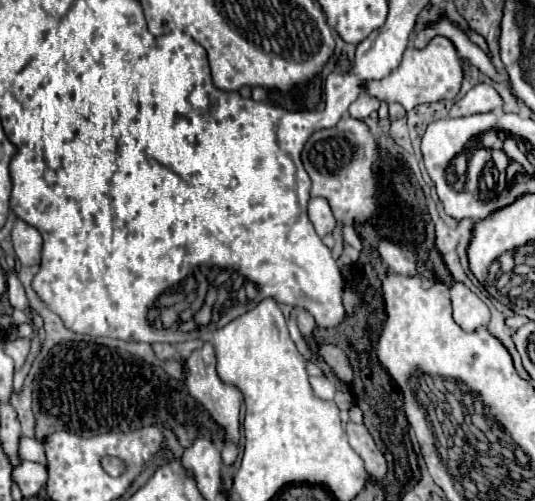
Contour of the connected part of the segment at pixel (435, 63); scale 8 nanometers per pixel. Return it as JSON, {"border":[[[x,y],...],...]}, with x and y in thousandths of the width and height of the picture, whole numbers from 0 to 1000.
{"border":[[[811,74],[793,98],[770,98],[770,86],[766,86],[766,94],[755,102],[748,130],[725,154],[707,162],[684,162],[677,178],[684,190],[707,194],[710,202],[721,202],[721,206],[740,202],[755,210],[759,222],[766,222],[785,206],[849,198],[860,182],[864,154],[867,154],[867,134],[856,134],[856,106],[849,90],[834,74]]]}

